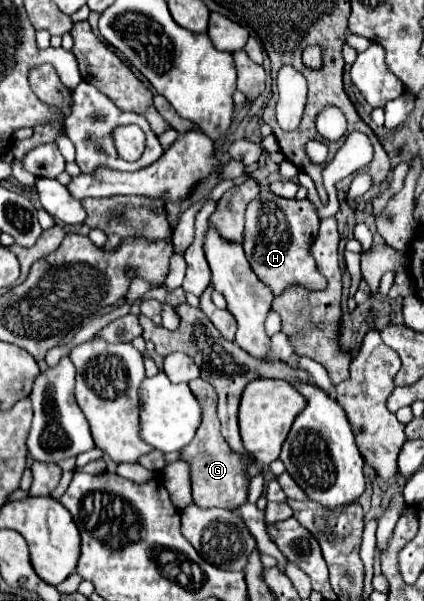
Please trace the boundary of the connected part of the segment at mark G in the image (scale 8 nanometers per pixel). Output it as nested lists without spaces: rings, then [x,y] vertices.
[[[200,377],[190,381],[188,385],[202,405],[202,425],[196,431],[194,443],[190,443],[190,447],[182,449],[182,459],[192,465],[192,497],[194,497],[194,503],[202,509],[208,509],[208,507],[234,509],[234,507],[246,503],[246,495],[248,495],[248,481],[246,481],[246,473],[242,471],[244,469],[242,459],[240,459],[240,455],[230,451],[228,443],[220,435],[220,421],[216,417],[218,395],[216,395],[214,387],[210,387],[210,383],[206,383]]]

